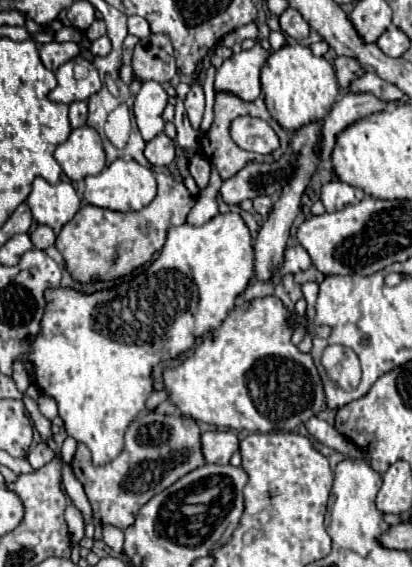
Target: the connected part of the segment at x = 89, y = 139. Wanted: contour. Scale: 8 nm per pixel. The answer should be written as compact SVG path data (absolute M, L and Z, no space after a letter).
M90 126L72 130L68 140L56 148L54 158L70 180L84 180L90 174L98 174L106 164L102 140Z

